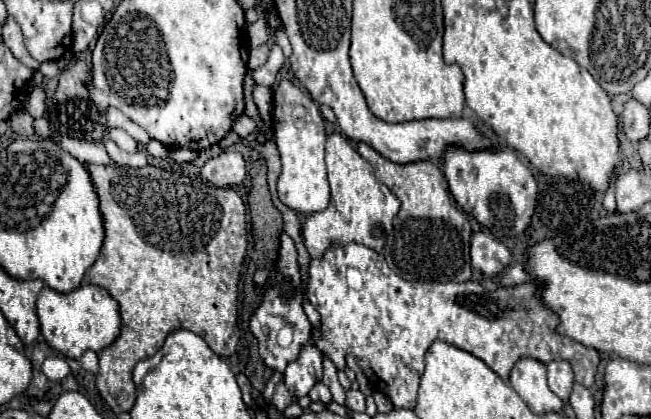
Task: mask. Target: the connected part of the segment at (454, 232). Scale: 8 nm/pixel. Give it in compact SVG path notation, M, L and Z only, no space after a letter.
M365 142L357 144L357 152L373 166L377 180L389 186L389 190L401 200L401 210L395 218L391 270L405 280L467 282L471 278L471 222L453 200L441 168L431 160L395 164Z

